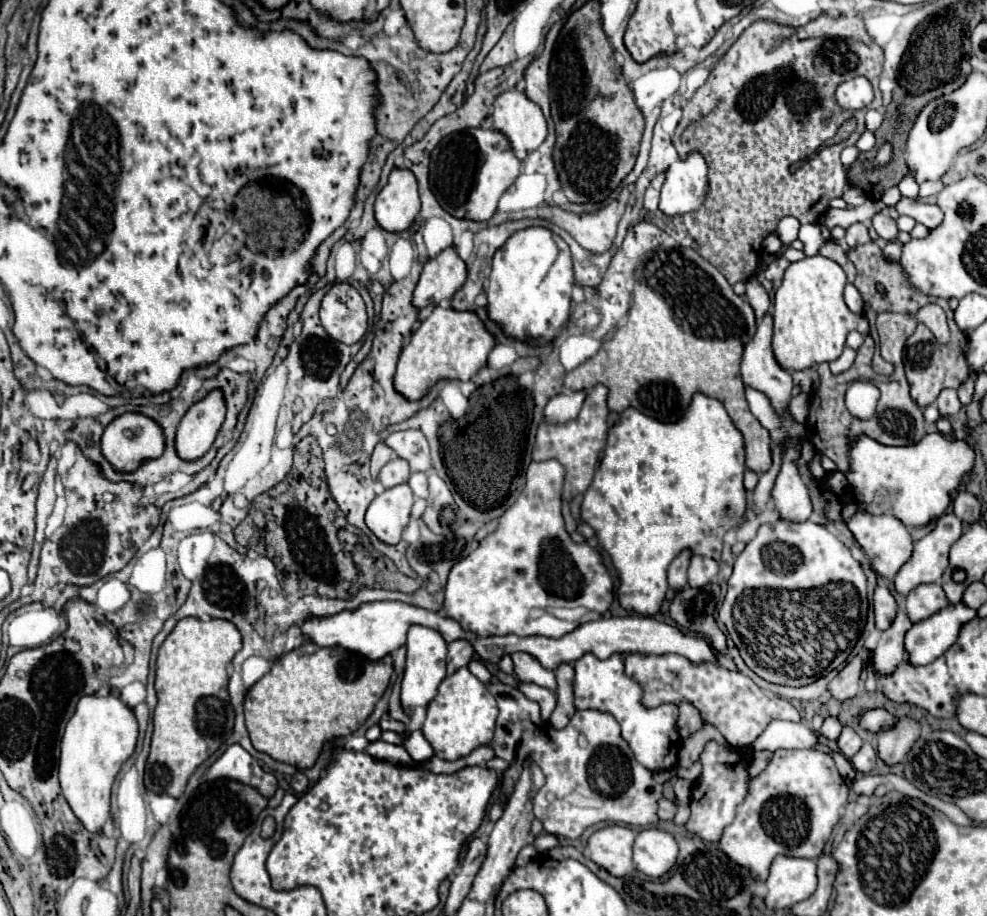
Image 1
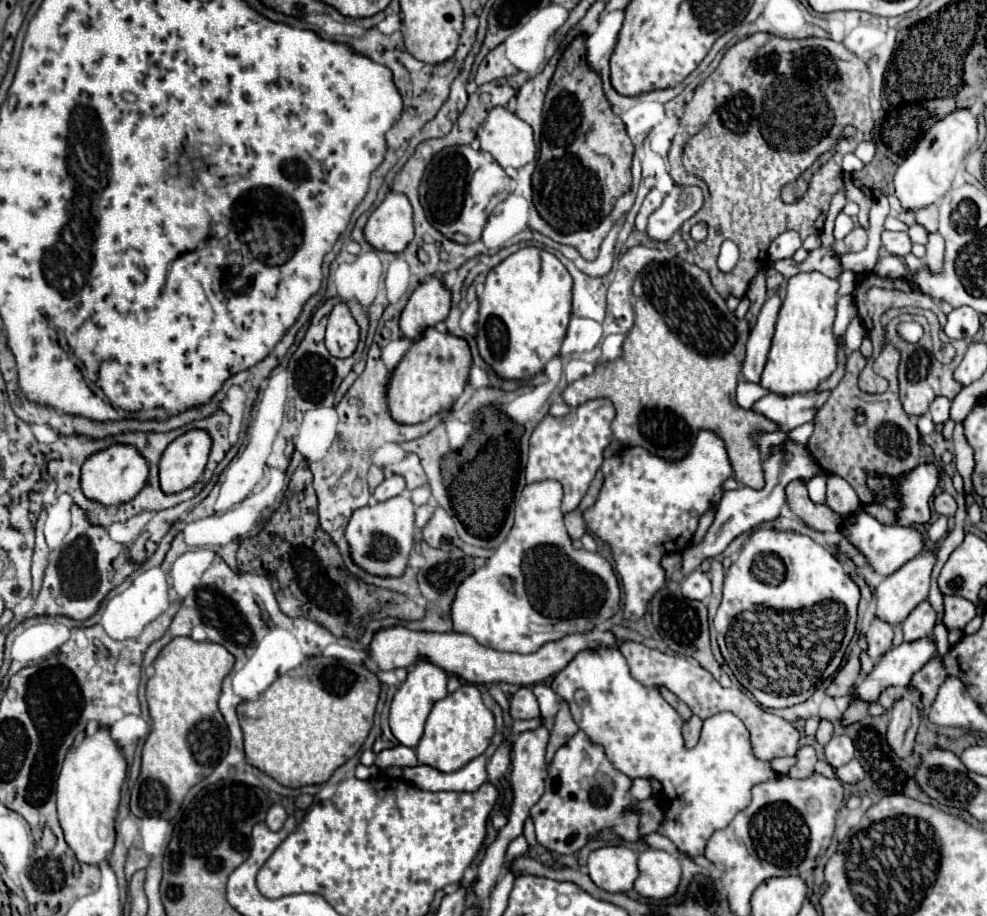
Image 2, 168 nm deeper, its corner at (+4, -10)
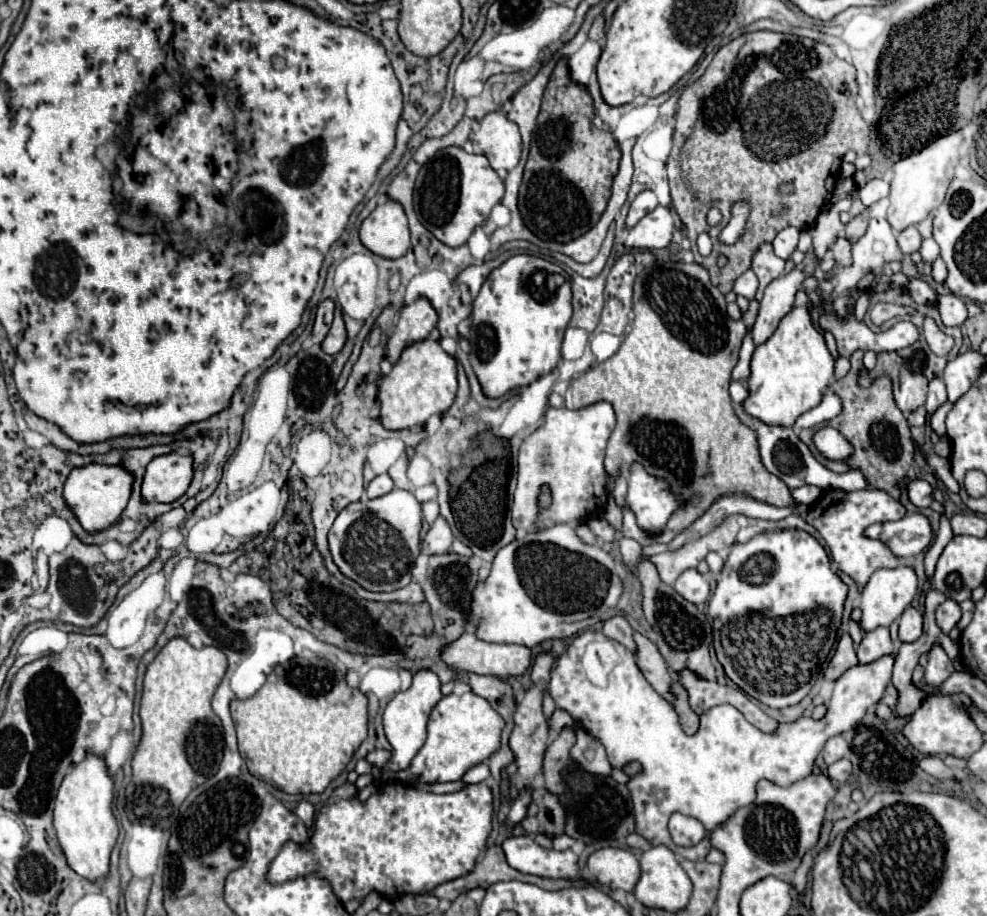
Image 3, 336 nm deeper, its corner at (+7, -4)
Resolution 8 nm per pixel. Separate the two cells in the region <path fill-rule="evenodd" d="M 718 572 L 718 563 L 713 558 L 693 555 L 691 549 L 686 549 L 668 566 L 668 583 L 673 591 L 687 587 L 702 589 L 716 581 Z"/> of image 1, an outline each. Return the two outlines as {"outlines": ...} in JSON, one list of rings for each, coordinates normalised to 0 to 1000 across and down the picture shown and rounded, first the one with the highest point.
{"outlines":[[[[700,599],[691,600],[677,618],[677,636],[682,645],[696,642],[697,621],[700,608],[703,607]]],[[[703,605],[700,608],[700,614],[697,621],[697,639],[701,643],[711,643],[719,636],[725,634],[727,629],[728,619],[726,612],[722,609]]]]}

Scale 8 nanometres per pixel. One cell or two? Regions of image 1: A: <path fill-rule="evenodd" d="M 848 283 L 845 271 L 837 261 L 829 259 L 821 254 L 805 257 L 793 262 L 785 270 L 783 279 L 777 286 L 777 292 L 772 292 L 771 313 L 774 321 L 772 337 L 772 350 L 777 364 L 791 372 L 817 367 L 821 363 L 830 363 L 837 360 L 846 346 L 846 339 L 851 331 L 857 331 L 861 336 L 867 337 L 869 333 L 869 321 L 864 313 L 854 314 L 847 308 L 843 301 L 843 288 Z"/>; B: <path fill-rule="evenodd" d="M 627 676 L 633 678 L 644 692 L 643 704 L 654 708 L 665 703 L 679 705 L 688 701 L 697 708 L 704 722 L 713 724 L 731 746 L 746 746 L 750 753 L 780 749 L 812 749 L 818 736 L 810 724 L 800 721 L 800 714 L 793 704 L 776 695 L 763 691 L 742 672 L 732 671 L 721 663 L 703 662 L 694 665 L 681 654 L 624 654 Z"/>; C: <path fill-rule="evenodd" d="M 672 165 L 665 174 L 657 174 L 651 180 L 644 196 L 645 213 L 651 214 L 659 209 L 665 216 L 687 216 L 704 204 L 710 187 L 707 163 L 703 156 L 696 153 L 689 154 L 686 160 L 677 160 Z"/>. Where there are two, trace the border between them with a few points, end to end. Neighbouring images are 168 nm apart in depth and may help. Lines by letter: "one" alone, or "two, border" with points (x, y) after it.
A: one
B: two, border (799, 721), (783, 720), (780, 718), (773, 719), (748, 747)
C: two, border (665, 174), (659, 192), (658, 208)

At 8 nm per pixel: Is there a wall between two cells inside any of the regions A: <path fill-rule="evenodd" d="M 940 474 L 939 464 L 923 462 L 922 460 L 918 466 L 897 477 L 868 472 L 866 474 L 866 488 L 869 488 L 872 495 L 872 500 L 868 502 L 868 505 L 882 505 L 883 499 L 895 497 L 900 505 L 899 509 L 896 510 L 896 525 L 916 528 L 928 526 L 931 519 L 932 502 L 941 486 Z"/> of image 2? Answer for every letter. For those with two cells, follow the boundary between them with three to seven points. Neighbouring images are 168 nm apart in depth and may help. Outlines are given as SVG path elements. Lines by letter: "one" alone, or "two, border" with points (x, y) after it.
A: one

